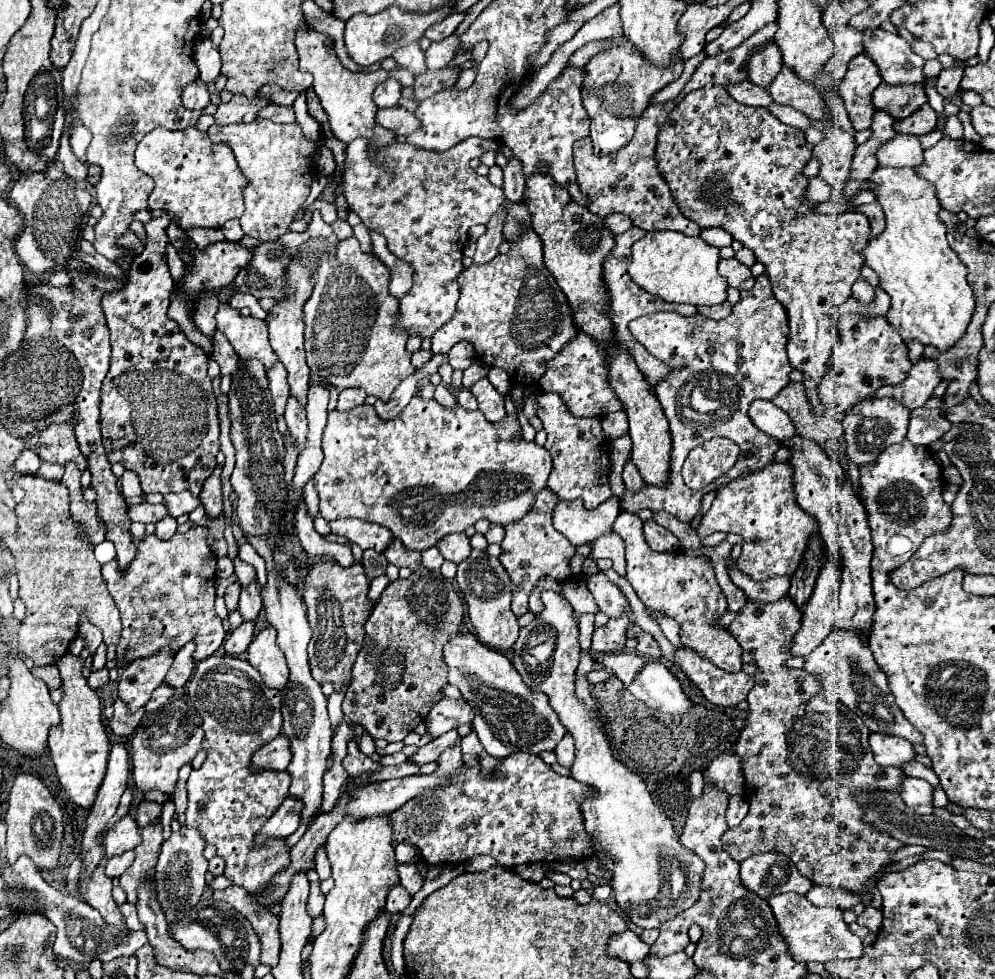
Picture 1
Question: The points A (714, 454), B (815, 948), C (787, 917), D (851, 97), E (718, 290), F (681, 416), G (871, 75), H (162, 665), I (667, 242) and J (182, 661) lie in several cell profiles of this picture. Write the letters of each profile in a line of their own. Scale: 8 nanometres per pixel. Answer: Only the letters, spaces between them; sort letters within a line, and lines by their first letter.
A
B C
D G
E I
F
H
J

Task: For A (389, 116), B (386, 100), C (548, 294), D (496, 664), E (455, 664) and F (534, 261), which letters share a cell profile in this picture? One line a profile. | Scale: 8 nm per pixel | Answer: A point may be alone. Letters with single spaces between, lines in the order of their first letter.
A
B
C F
D E

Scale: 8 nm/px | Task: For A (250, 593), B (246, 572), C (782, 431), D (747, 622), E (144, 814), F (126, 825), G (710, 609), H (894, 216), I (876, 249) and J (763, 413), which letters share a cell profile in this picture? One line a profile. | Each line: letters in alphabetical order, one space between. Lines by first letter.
A
B
C J
D
E
F
G
H I

